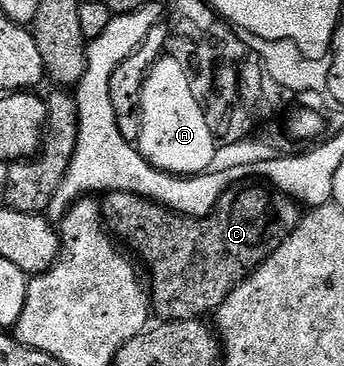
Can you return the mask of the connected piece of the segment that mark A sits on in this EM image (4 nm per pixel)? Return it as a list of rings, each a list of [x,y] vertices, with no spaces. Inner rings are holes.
[[[170,54],[160,57],[145,80],[141,102],[142,134],[136,143],[140,154],[168,174],[207,173],[217,154],[218,141],[212,134],[209,115],[198,100],[187,65]]]

